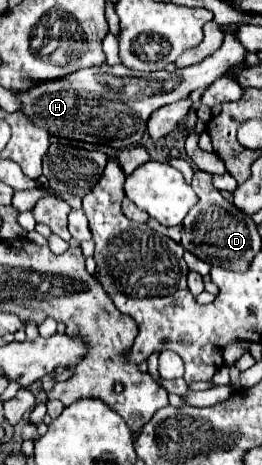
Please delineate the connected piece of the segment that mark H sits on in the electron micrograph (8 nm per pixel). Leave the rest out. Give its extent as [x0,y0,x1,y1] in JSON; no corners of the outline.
[16,25,246,151]

